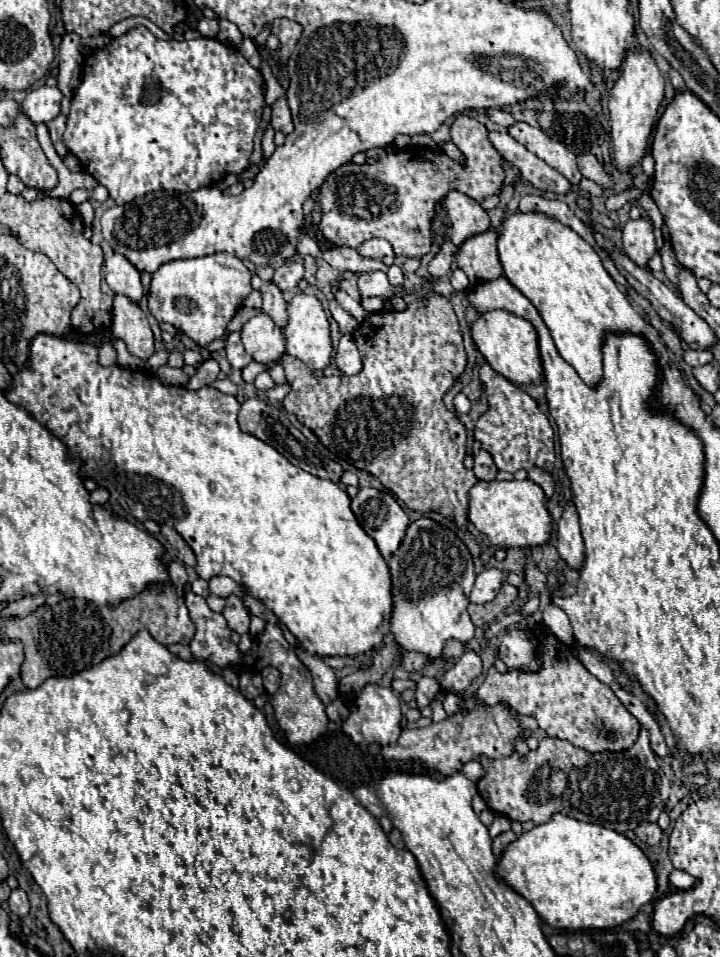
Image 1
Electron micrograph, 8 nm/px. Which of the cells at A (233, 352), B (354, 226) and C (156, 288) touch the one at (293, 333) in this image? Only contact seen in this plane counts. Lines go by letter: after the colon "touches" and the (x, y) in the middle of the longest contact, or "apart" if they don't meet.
A: apart
B: apart
C: apart

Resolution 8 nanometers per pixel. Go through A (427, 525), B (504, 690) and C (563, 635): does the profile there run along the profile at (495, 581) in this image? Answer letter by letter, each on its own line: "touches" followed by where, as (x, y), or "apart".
A: touches (471, 588)
B: apart
C: apart

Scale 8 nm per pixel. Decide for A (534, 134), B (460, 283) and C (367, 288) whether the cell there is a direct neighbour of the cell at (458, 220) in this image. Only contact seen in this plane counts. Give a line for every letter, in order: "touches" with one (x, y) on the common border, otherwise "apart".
A: apart
B: apart
C: apart

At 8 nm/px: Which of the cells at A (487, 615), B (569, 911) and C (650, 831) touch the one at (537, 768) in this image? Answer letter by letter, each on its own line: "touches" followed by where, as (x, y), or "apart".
A: apart
B: touches (581, 820)
C: touches (643, 822)

